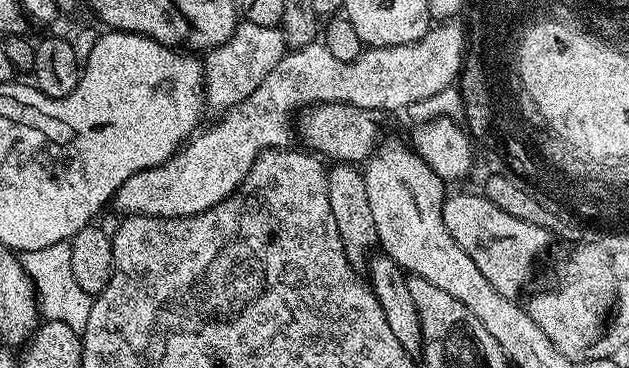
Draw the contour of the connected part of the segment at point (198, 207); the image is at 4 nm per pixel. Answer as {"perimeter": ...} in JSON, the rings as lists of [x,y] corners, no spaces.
{"perimeter":[[[444,23],[441,27],[433,26],[413,43],[393,47],[368,47],[361,50],[360,56],[354,61],[338,61],[338,57],[330,57],[330,49],[326,49],[320,41],[312,42],[304,48],[289,50],[282,57],[282,61],[278,61],[278,65],[270,69],[266,81],[262,81],[262,85],[258,85],[258,89],[254,89],[254,93],[250,93],[236,107],[223,112],[213,127],[193,134],[180,150],[162,165],[131,175],[117,189],[114,207],[116,203],[117,209],[121,211],[119,214],[124,217],[149,215],[159,219],[181,219],[202,213],[218,205],[240,188],[246,173],[250,173],[254,161],[263,151],[284,149],[291,144],[288,142],[294,139],[294,116],[301,109],[318,103],[349,103],[377,113],[403,112],[410,104],[434,97],[435,94],[451,88],[459,80],[461,71],[454,71],[454,63],[465,60],[456,57],[456,53],[464,51],[465,46],[465,28],[461,24],[459,27],[456,23]]]}

